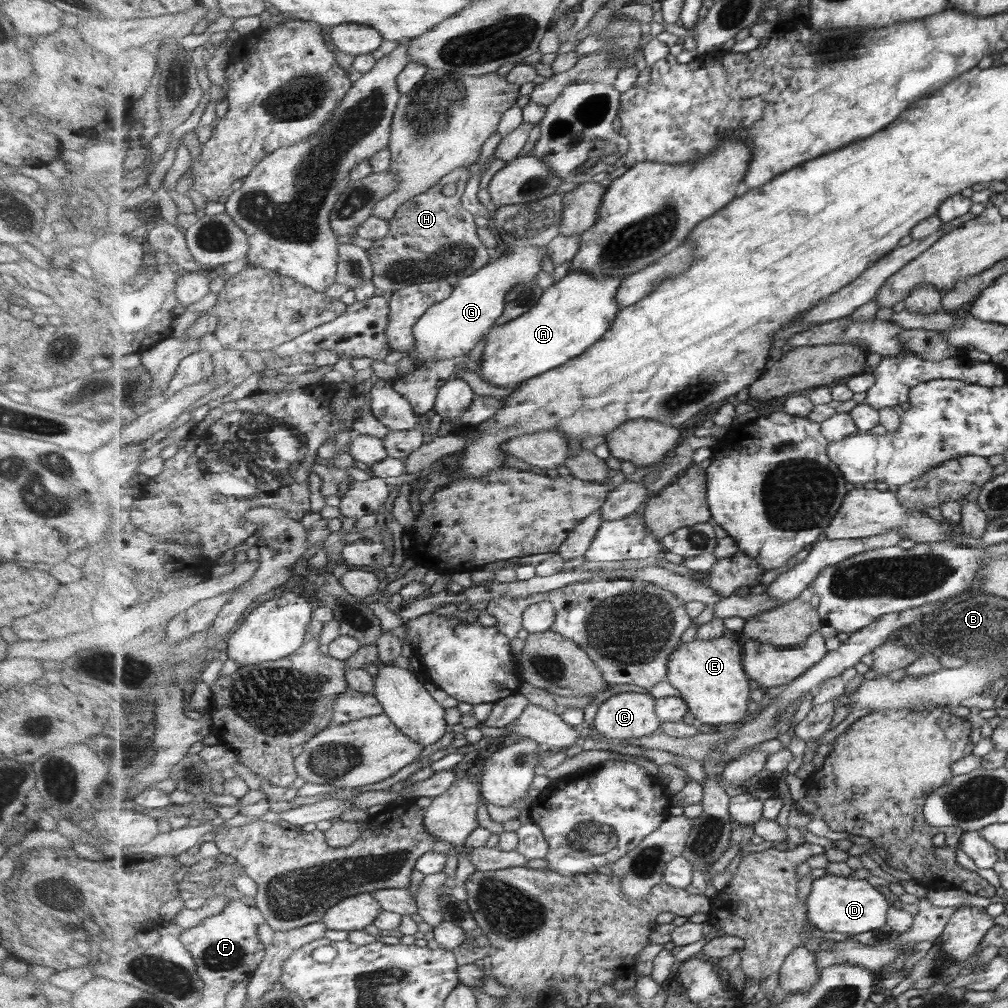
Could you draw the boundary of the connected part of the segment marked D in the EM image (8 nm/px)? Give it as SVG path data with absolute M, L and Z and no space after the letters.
M826 873L824 876L815 879L812 883L811 893L807 896L806 905L808 906L809 920L825 932L841 932L849 936L863 934L867 931L880 929L888 924L888 910L890 909L889 900L885 894L881 894L873 884L869 884L866 879L839 876Z

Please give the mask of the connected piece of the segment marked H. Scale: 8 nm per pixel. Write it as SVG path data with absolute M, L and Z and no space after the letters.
M463 170L463 188L455 196L445 196L443 185L436 184L423 194L412 198L398 208L398 214L389 221L390 234L373 241L368 249L377 288L394 293L403 287L419 283L461 282L465 276L483 268L493 252L479 238L475 216L462 203L470 172Z

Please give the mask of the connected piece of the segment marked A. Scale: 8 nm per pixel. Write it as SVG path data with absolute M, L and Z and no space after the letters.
M582 270L568 272L561 280L544 289L544 293L531 311L506 325L496 324L487 334L483 343L483 362L479 376L495 386L516 388L520 382L522 384L524 381L563 367L572 358L585 353L590 346L599 342L614 324L615 317L621 310L617 296L623 281L624 278L618 276L597 279L594 278L594 274L587 274Z

